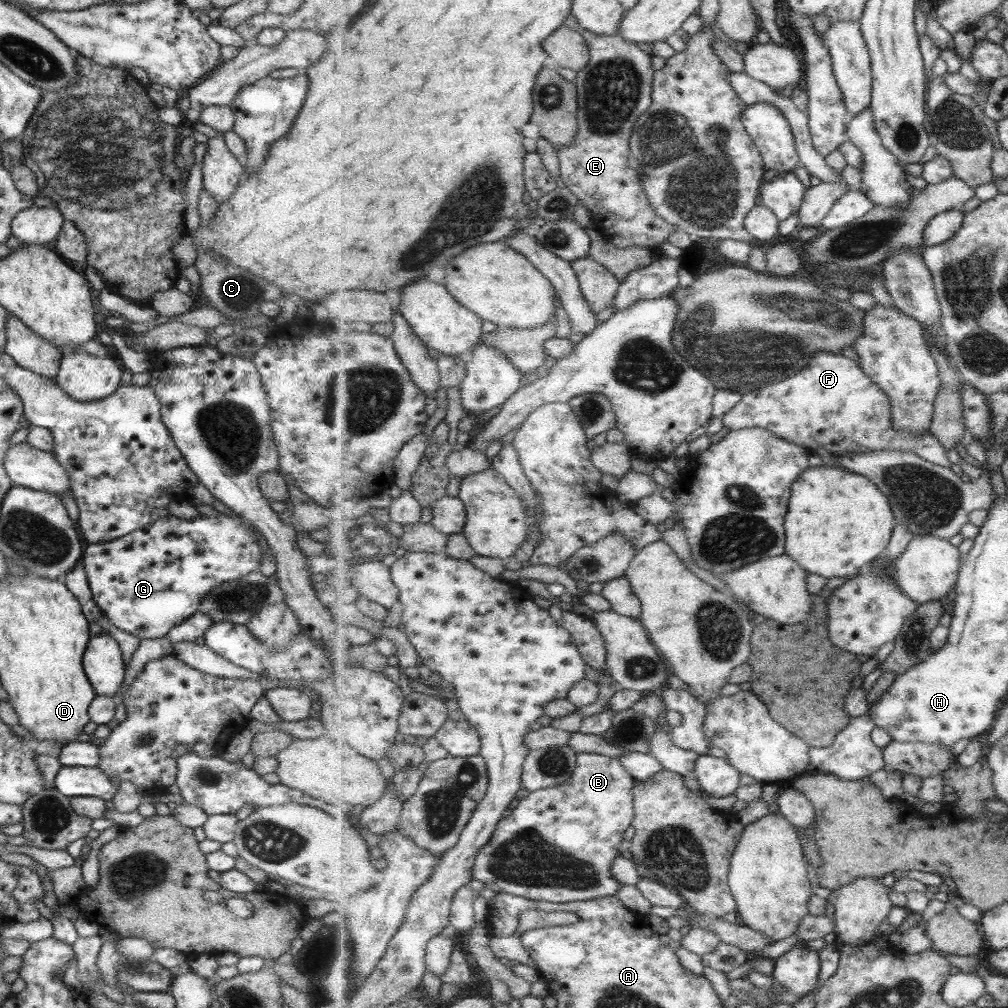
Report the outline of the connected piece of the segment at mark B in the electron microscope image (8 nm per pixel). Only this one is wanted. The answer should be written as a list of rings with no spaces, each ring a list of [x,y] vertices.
[[[579,752],[578,753],[578,762],[577,762],[577,769],[573,771],[572,775],[561,784],[558,784],[554,787],[549,787],[546,789],[536,790],[529,793],[527,798],[515,803],[512,808],[512,812],[509,816],[502,818],[502,821],[499,822],[491,840],[479,851],[478,857],[476,858],[476,863],[474,869],[472,870],[473,878],[475,880],[480,880],[483,883],[490,883],[496,884],[501,890],[508,892],[509,894],[516,894],[520,897],[530,898],[531,900],[540,900],[540,901],[547,901],[547,902],[556,902],[556,903],[566,903],[566,902],[575,902],[575,901],[594,901],[596,898],[606,897],[606,896],[613,896],[617,894],[617,890],[621,888],[623,885],[622,882],[619,882],[617,878],[614,877],[614,874],[611,872],[613,869],[614,860],[620,856],[619,852],[621,852],[621,846],[623,846],[623,840],[625,840],[625,830],[632,825],[633,816],[635,816],[635,812],[633,812],[633,791],[636,785],[636,780],[633,780],[633,775],[627,771],[627,768],[623,767],[623,764],[620,762],[619,759],[609,757],[605,754],[589,754],[587,752]]]

